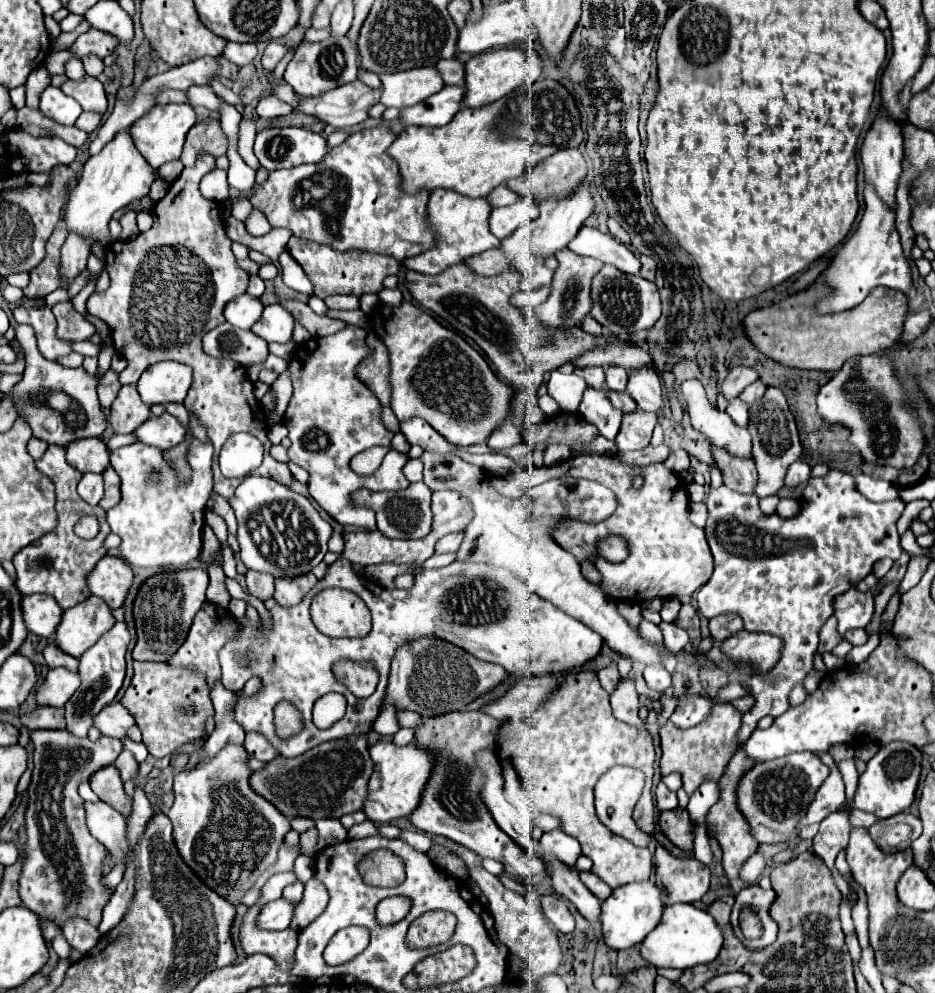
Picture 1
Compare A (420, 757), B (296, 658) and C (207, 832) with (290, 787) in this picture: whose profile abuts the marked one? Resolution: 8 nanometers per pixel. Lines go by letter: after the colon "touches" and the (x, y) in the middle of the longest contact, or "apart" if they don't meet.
A: touches (369, 776)
B: touches (318, 745)
C: touches (265, 798)

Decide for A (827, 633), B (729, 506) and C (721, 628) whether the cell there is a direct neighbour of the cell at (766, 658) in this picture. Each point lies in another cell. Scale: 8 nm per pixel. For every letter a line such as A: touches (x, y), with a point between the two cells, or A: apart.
A: apart
B: touches (771, 635)
C: touches (732, 635)

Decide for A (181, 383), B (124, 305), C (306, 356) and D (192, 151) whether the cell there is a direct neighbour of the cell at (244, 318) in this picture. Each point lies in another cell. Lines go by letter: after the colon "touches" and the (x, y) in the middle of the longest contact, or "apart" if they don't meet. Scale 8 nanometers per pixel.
A: apart
B: touches (227, 303)
C: apart
D: apart

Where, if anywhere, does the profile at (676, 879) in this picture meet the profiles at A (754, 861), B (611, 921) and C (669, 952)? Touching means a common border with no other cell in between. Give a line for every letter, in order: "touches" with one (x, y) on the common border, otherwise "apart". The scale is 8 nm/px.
A: apart
B: touches (660, 893)
C: touches (678, 902)

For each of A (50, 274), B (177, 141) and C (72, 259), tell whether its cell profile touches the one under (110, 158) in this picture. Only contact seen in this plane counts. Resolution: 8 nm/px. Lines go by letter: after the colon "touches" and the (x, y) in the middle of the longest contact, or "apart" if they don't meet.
A: touches (65, 228)
B: touches (139, 151)
C: touches (81, 238)

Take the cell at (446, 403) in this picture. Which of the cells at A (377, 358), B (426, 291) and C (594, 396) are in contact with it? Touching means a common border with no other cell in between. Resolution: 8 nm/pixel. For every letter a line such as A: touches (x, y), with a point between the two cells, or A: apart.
A: touches (388, 363)
B: touches (512, 397)
C: apart

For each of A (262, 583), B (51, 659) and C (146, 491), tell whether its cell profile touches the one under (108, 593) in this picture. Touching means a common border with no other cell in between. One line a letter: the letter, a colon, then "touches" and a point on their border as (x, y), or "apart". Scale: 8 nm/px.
A: apart
B: apart
C: touches (127, 562)

